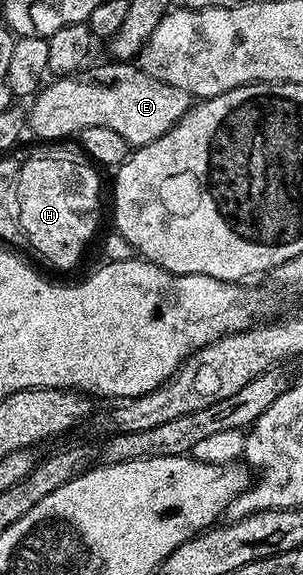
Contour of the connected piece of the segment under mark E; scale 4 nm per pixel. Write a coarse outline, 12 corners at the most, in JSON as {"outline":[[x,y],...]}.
{"outline":[[127,60],[59,76],[34,95],[39,138],[109,128],[138,148],[191,95]]}

